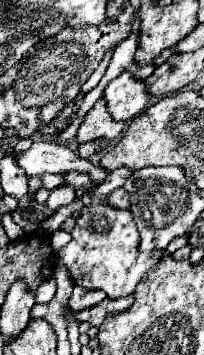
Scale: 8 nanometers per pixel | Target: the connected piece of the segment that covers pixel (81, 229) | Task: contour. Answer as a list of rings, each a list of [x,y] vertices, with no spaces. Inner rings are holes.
[[[109,203],[85,205],[71,231],[71,237],[71,243],[55,253],[59,265],[69,269],[75,285],[87,289],[101,289],[107,293],[109,299],[131,295],[141,277],[149,269],[153,269],[163,255],[159,251],[143,255],[139,251],[139,231],[131,211],[115,209]]]

